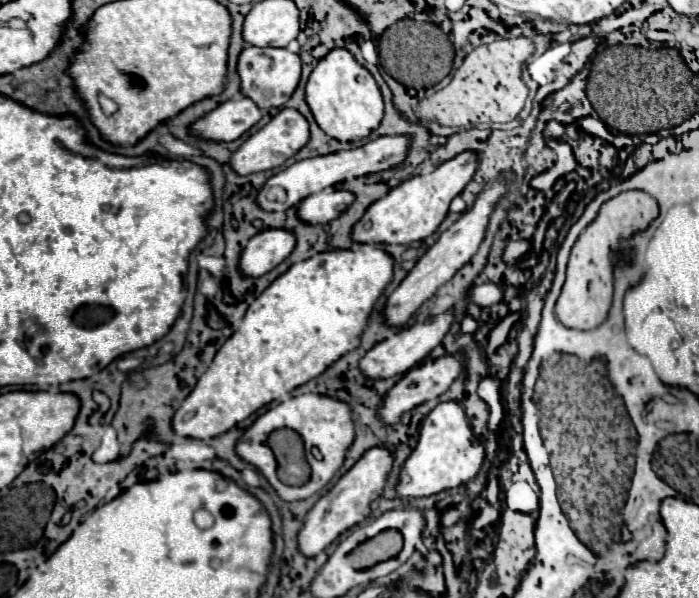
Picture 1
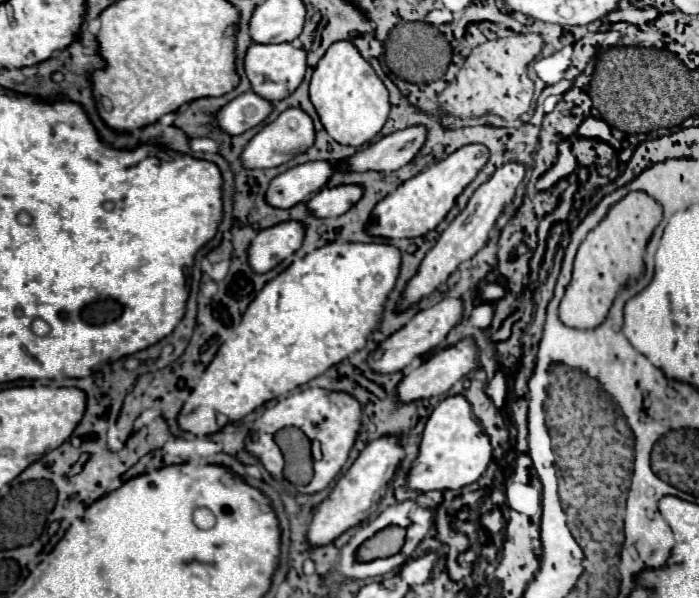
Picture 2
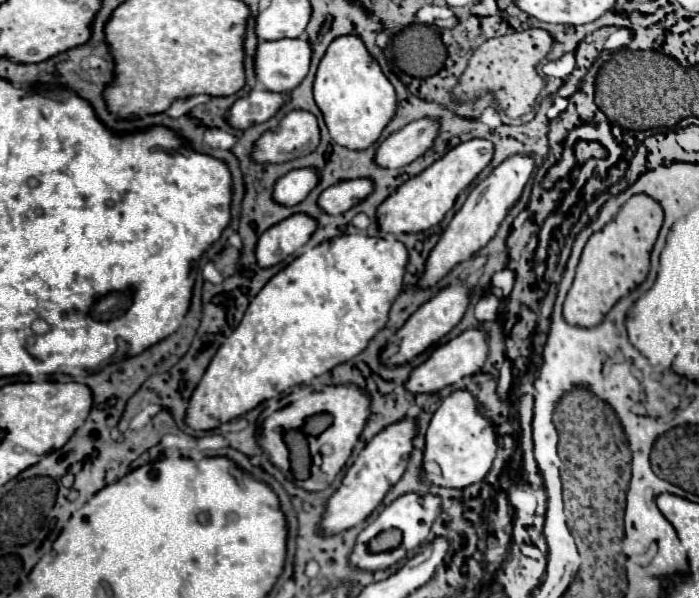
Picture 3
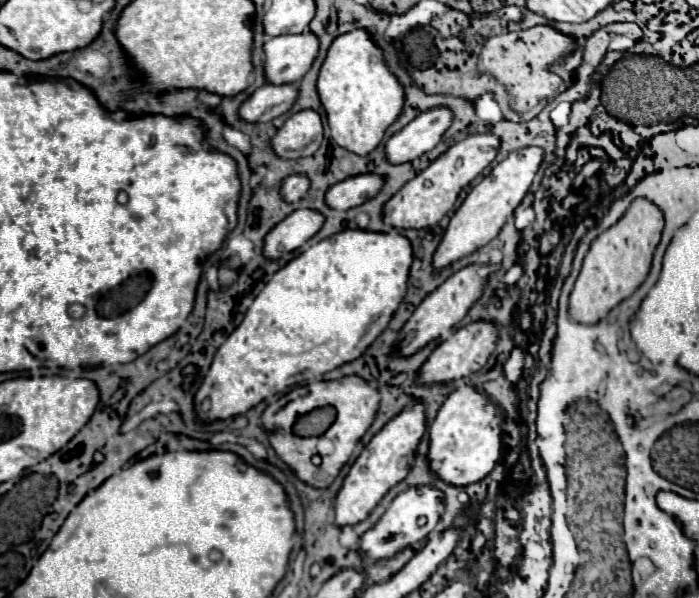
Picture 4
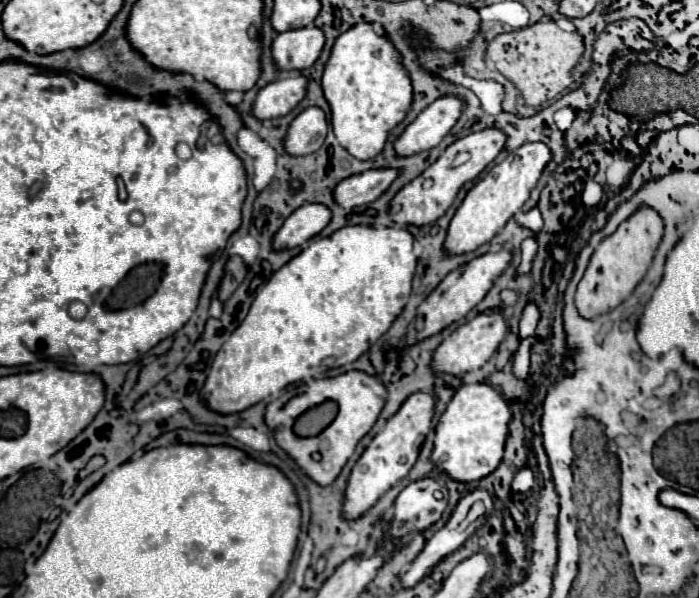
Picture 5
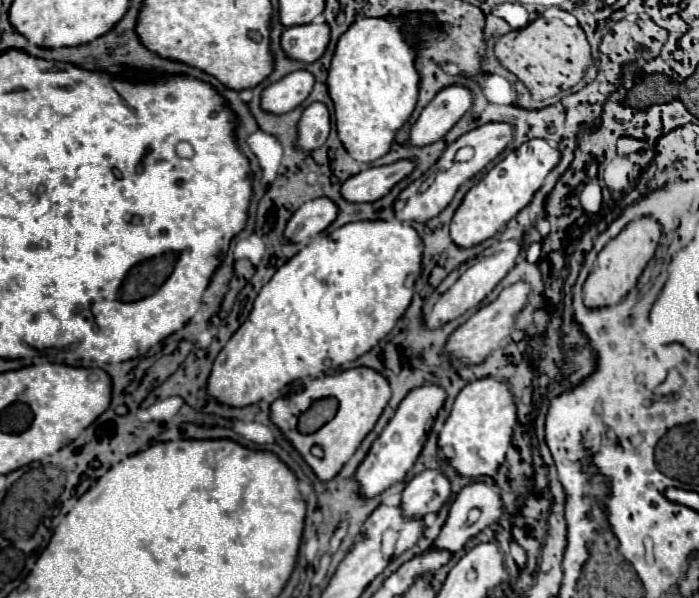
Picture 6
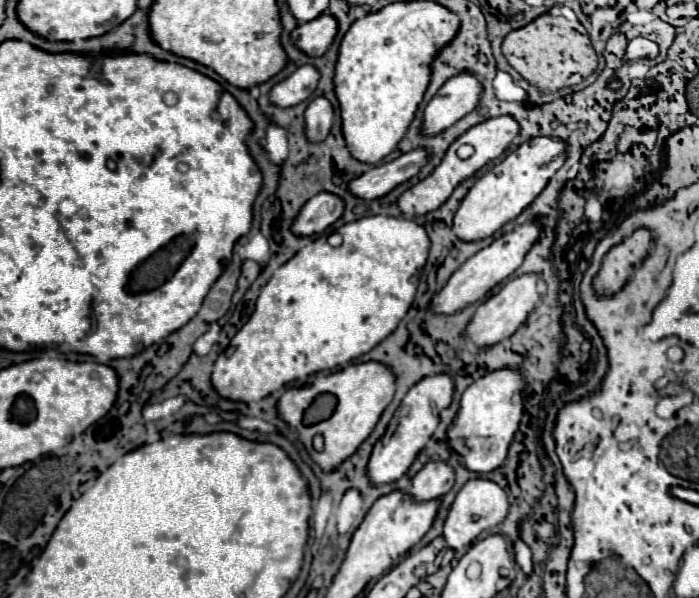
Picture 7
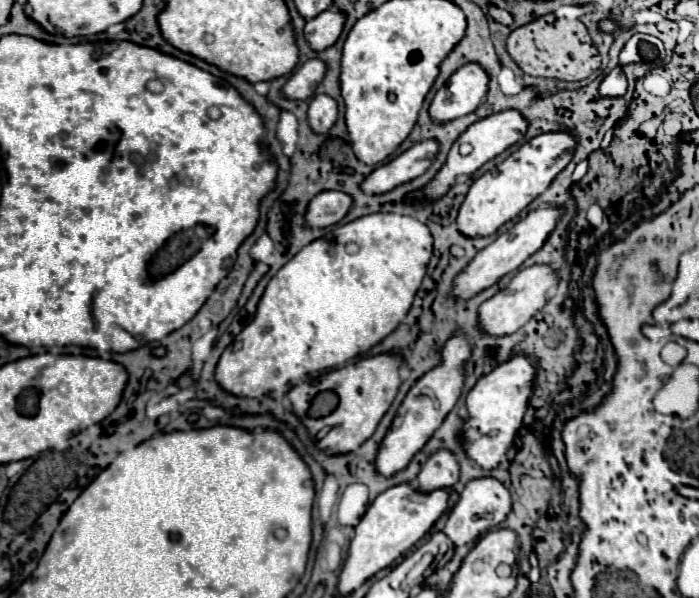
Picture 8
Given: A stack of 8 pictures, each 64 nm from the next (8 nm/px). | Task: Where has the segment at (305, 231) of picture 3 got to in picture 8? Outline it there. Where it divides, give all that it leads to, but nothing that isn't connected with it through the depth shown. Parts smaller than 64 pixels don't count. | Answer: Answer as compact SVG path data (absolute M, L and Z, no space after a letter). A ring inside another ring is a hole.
M340 190L332 192L320 192L308 206L308 224L312 228L326 228L332 224L338 224L350 210L352 196Z

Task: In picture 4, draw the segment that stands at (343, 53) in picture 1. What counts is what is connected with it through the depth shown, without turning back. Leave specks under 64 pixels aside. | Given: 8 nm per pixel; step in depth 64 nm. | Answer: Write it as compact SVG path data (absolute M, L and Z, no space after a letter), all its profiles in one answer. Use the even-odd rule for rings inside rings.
M354 28L352 32L340 34L320 68L318 94L328 112L328 126L332 138L338 146L358 154L368 156L384 138L390 124L398 120L404 108L404 86L388 70L384 52L374 44L372 34L364 28Z

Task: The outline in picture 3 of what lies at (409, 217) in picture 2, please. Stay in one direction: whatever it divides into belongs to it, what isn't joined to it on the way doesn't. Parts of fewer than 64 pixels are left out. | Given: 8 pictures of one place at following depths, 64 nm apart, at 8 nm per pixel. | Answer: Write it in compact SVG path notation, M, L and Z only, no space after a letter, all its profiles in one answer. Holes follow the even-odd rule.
M472 138L448 150L442 158L438 158L432 166L424 172L414 176L412 180L404 182L384 204L378 208L378 226L392 234L402 232L424 232L436 226L446 212L454 206L456 196L470 186L470 182L492 162L494 144L484 138Z

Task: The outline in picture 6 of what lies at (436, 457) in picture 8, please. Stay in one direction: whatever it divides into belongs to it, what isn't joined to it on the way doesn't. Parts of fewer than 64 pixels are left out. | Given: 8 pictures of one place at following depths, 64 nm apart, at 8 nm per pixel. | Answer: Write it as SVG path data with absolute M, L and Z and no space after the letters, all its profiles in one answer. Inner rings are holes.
M424 470L414 476L402 492L406 516L436 514L450 498L450 480L442 470Z

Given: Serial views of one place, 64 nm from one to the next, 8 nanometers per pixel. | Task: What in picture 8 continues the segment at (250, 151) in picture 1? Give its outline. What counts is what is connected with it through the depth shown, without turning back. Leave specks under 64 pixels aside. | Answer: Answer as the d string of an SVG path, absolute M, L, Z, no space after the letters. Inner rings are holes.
M316 94L308 108L308 122L314 132L328 132L338 118L338 102L328 94Z

